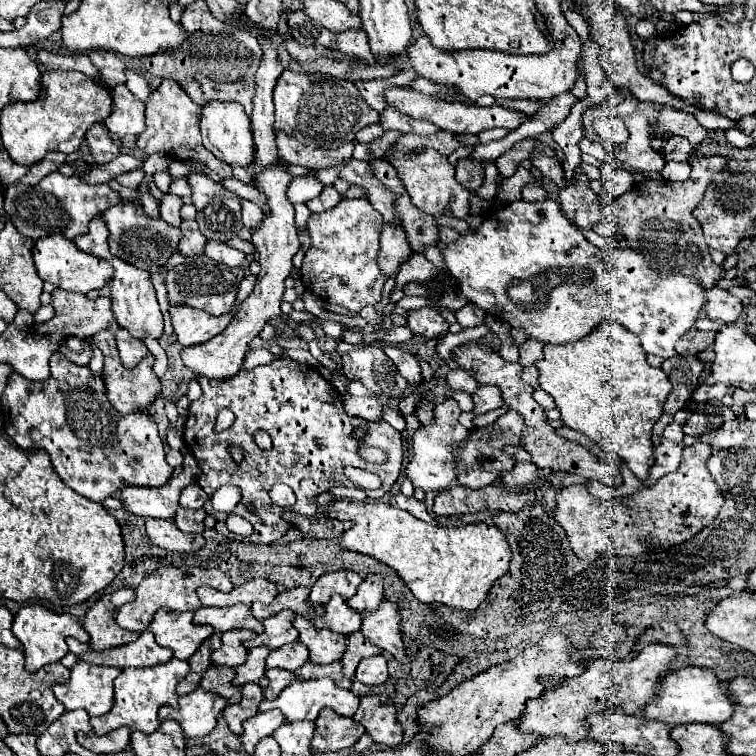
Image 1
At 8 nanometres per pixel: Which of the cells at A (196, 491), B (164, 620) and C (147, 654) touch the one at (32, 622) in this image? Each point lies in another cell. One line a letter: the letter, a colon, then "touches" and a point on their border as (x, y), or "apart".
A: apart
B: apart
C: touches (76, 639)

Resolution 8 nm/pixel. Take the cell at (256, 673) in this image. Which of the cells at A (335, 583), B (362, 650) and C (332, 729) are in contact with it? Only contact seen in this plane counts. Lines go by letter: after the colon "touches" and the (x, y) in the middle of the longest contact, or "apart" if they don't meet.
A: apart
B: apart
C: apart

